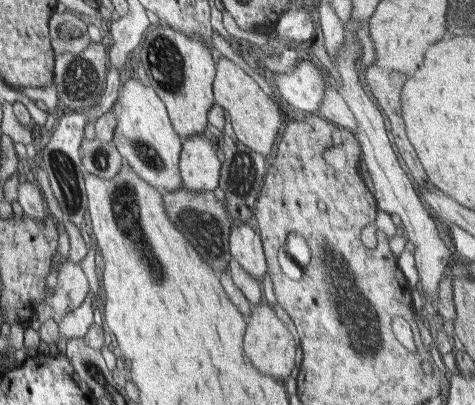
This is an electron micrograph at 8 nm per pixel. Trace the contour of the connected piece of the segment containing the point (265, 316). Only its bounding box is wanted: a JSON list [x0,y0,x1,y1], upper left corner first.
[244,303,299,378]

